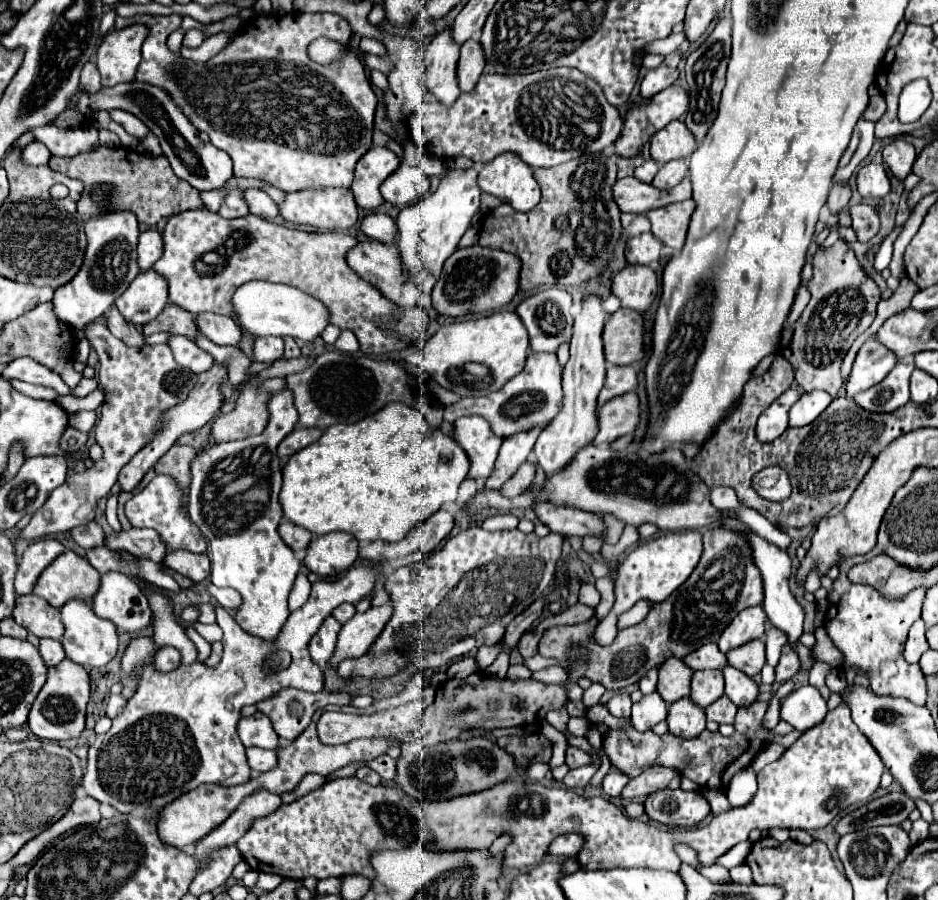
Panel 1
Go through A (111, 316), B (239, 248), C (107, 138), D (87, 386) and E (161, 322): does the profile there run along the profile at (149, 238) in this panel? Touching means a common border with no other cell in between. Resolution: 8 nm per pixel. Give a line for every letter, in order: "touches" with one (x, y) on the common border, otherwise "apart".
A: apart
B: touches (162, 251)
C: apart
D: apart
E: apart

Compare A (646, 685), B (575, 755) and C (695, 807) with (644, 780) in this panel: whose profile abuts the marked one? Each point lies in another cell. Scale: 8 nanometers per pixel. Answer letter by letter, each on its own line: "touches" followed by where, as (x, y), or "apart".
A: apart
B: apart
C: touches (656, 791)

